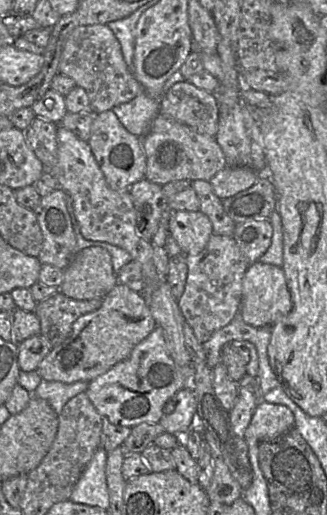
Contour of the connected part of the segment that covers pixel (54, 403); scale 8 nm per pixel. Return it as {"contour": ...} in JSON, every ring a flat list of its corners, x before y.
{"contour":[[42,380,32,395,46,400,54,411,59,414,68,400,79,393,86,392,88,386,89,382,87,381,63,383]]}

